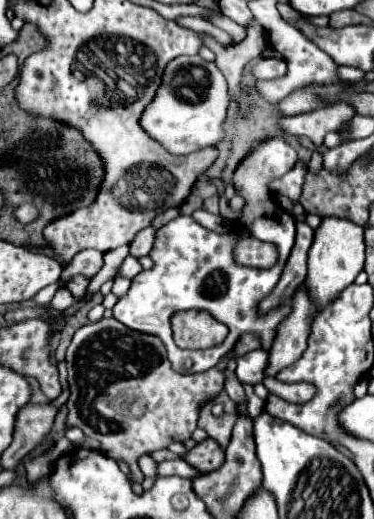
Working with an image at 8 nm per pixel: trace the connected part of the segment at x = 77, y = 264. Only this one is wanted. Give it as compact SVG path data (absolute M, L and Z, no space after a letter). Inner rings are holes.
M86 249L83 252L78 252L71 260L71 264L65 268L63 278L71 280L73 276L81 274L85 278L93 278L103 266L103 252L96 249Z

